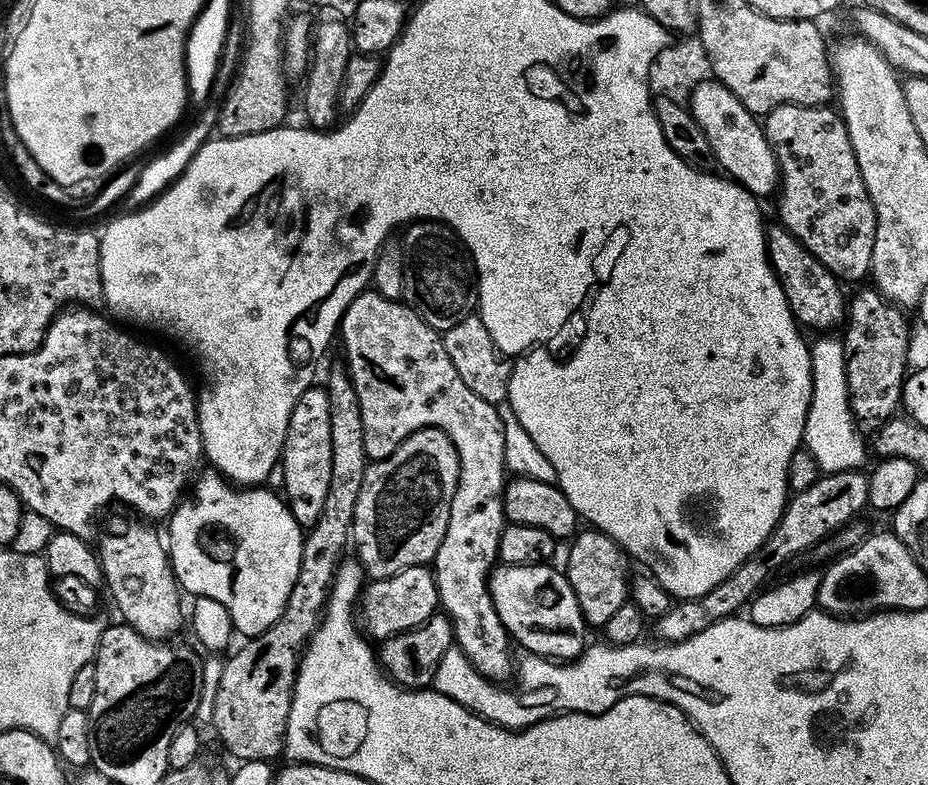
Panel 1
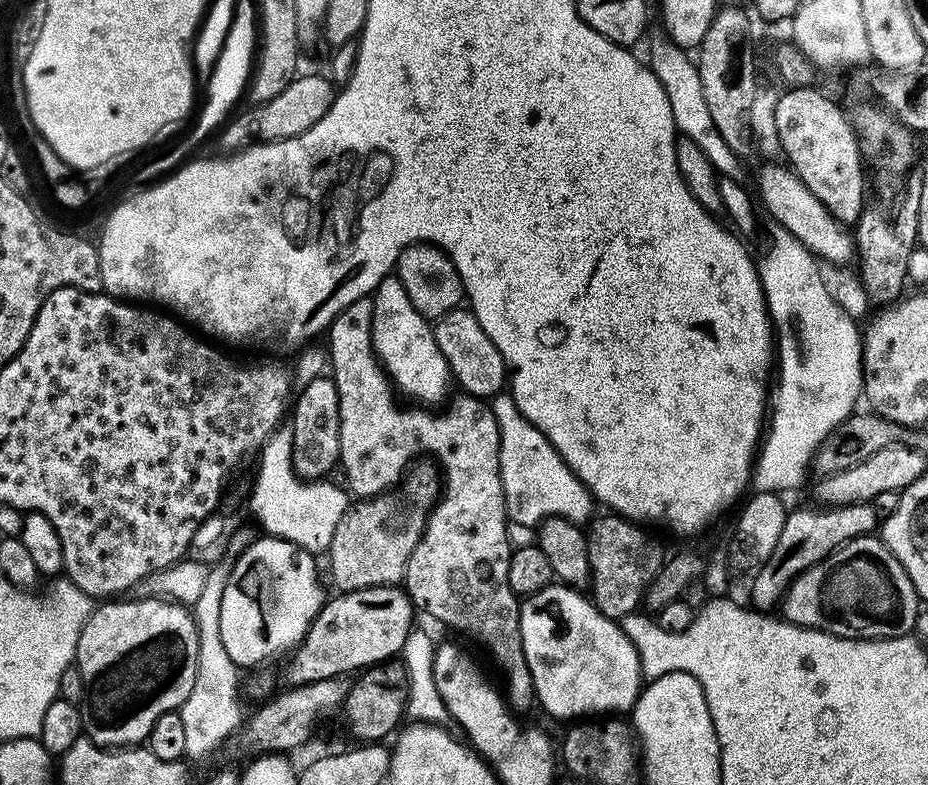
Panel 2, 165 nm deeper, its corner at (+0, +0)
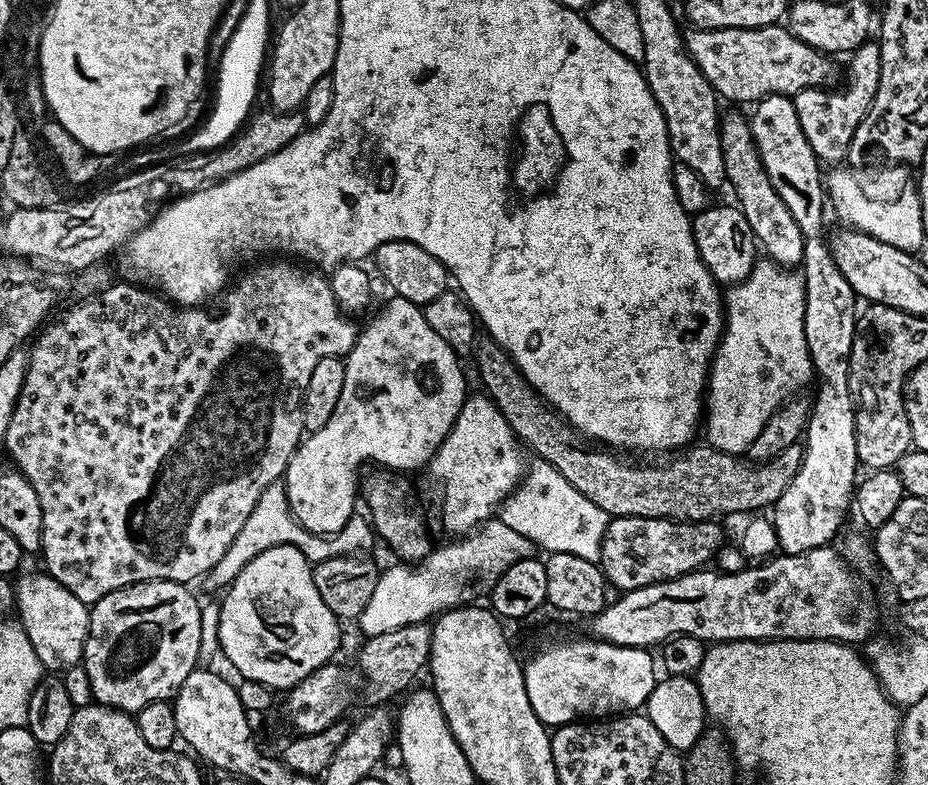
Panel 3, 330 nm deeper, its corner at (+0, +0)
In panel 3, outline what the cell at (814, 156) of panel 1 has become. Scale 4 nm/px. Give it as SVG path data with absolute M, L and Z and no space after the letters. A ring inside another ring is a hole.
M865 42L854 52L851 53L852 61L848 64L848 85L841 92L827 92L827 87L807 88L796 93L794 99L798 110L798 122L802 122L802 132L806 134L806 142L814 150L816 159L828 166L836 166L841 163L848 155L848 147L854 132L858 129L858 124L862 122L871 102L878 90L880 76L880 46L876 42Z

